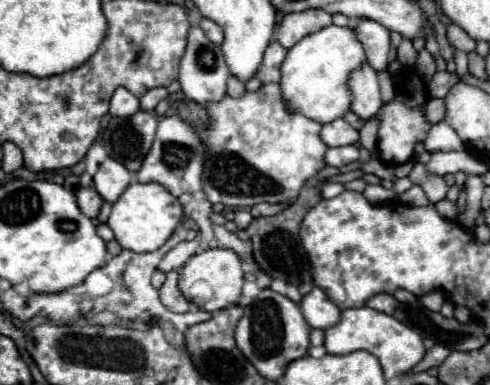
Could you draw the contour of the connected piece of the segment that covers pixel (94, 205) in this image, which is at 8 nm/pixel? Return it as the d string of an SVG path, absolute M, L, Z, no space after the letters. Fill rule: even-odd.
M90 186L90 188L76 188L76 202L78 202L78 208L86 214L86 216L90 216L90 218L94 218L96 214L98 214L98 210L100 210L100 206L102 206L102 198L100 198L100 194Z

